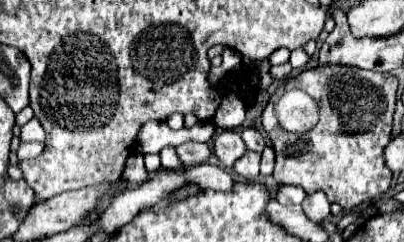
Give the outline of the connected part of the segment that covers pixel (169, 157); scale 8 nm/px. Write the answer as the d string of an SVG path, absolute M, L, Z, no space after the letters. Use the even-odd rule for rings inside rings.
M165 147L165 149L159 153L159 157L161 157L161 163L163 163L165 169L181 169L181 167L183 167L183 161L179 159L175 147Z

